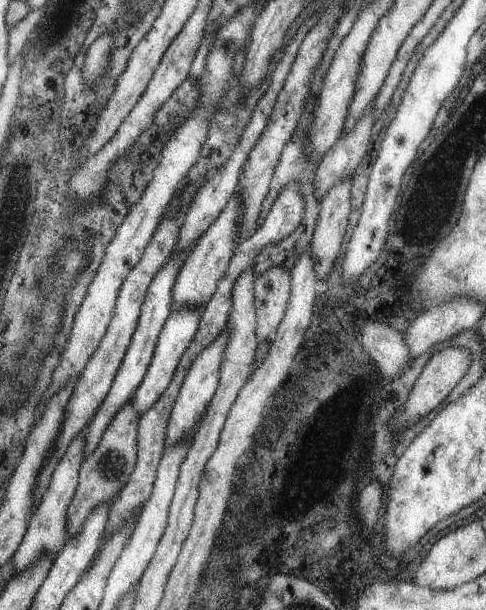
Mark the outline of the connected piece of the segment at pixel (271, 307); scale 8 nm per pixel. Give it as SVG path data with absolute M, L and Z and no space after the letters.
M273 267L256 275L254 280L254 305L257 314L256 337L265 340L285 316L291 280L287 270Z

